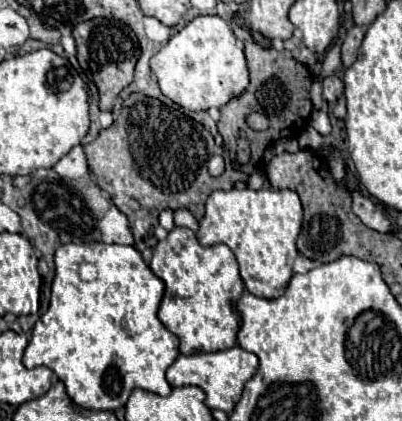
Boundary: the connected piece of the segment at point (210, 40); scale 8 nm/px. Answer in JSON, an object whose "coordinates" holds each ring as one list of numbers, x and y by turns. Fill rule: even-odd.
{"coordinates":[[196,16,150,60,150,68,158,76,162,94,185,110,222,108,234,96,240,96,248,86,248,68,246,68,244,50,236,46,234,32,220,16]]}

